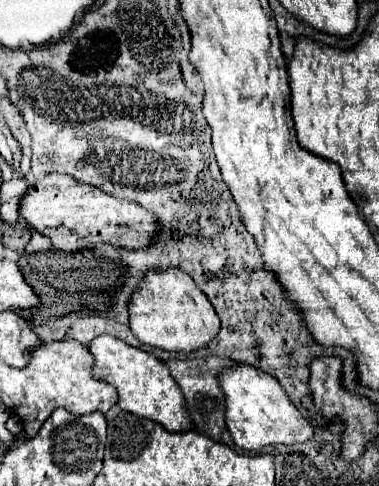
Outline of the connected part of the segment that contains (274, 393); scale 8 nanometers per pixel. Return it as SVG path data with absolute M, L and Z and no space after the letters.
M238 364L238 368L230 368L230 370L222 372L218 380L220 380L220 386L226 394L226 424L228 424L228 430L232 434L232 440L238 448L262 450L268 444L296 444L296 442L306 442L312 438L314 428L300 414L300 410L292 404L286 390L280 386L280 382L274 376L262 372L260 368L254 368L248 364Z

